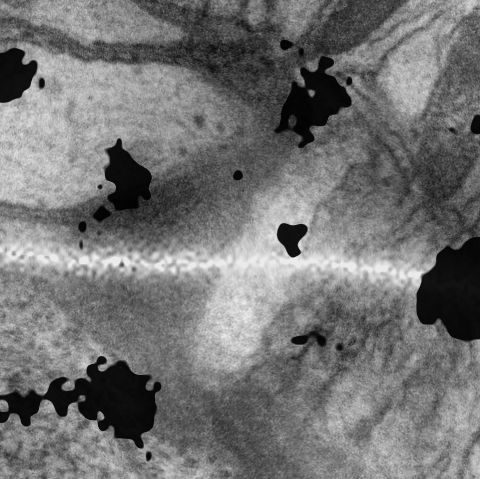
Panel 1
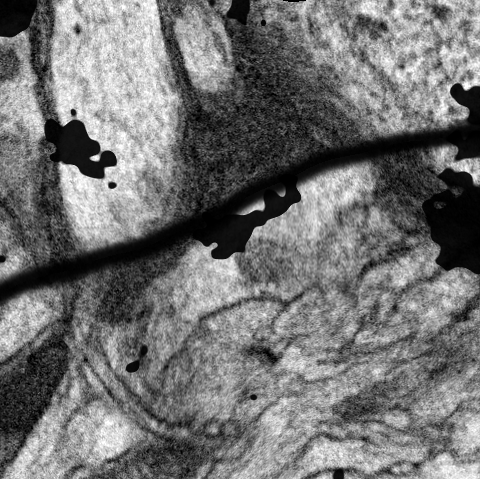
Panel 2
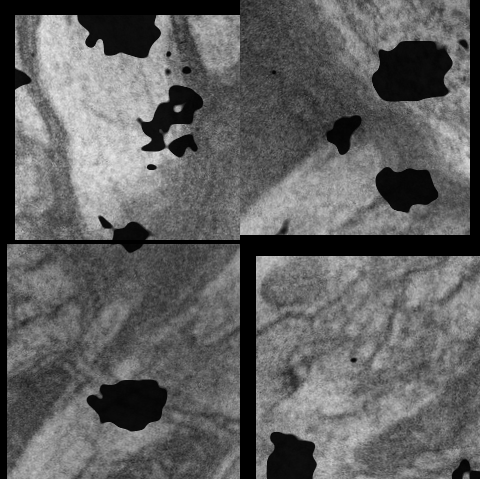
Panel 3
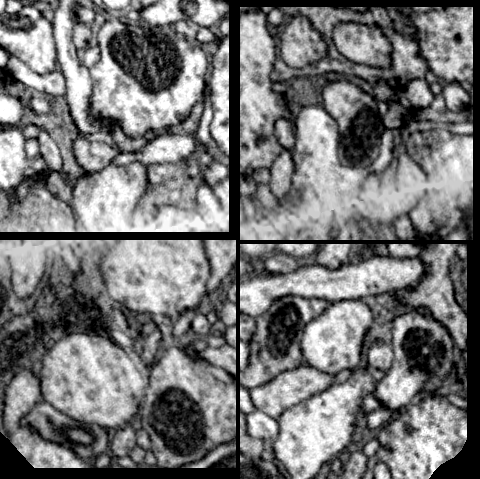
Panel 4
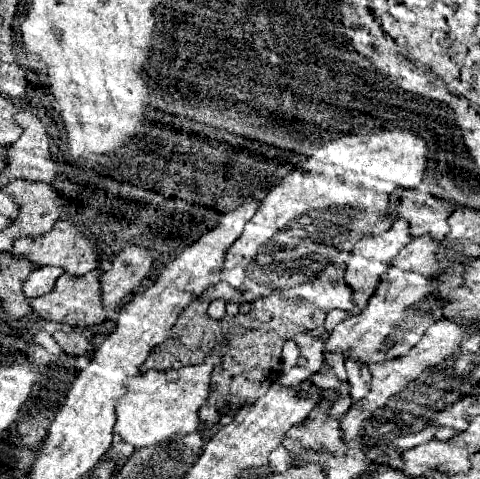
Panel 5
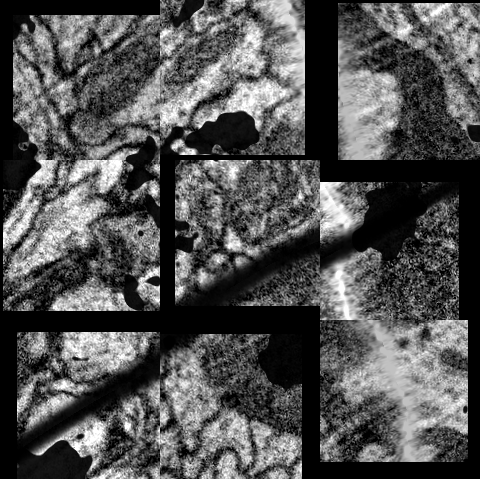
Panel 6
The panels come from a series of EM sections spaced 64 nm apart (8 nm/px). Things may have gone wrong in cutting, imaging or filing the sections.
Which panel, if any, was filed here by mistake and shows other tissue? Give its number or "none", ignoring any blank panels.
4

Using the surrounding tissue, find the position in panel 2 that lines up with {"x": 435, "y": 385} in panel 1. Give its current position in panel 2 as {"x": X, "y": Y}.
{"x": 399, "y": 387}

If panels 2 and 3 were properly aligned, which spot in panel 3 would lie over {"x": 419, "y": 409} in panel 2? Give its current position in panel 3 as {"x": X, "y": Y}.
{"x": 449, "y": 448}

